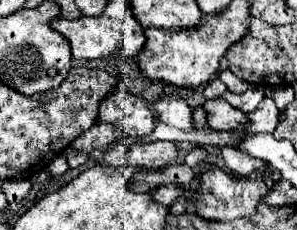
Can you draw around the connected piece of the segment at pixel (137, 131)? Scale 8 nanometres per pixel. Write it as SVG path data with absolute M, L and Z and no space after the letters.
M129 94L125 100L121 100L119 108L121 108L123 116L113 126L121 136L129 134L129 136L141 138L141 136L147 136L153 132L155 120L153 120L153 114L143 96Z

